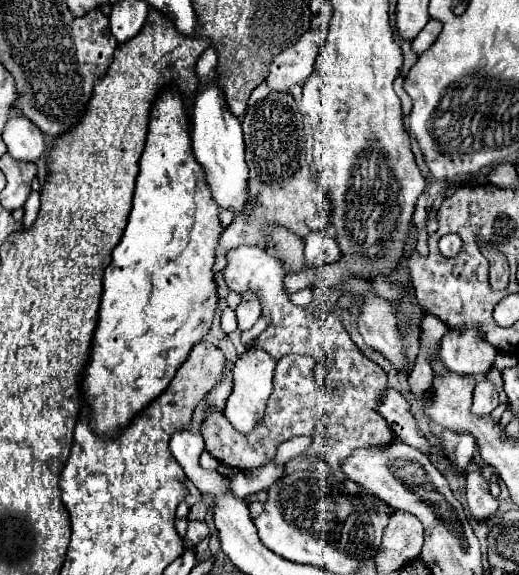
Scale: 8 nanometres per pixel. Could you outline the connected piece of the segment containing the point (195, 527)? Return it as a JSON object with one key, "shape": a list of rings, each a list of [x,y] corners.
{"shape":[[[189,520],[187,536],[183,538],[183,542],[185,542],[185,546],[187,546],[187,540],[193,542],[193,544],[197,544],[197,542],[201,542],[207,536],[209,536],[209,526],[207,526],[205,520]]]}

